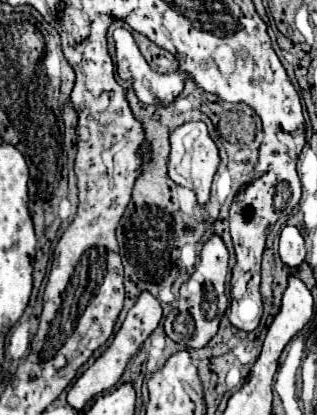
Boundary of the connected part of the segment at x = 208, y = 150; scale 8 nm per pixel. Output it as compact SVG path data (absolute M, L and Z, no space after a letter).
M185 122L171 132L171 158L169 158L169 178L185 188L191 188L197 194L197 200L205 204L209 200L211 180L219 166L219 152L211 140L205 122Z

